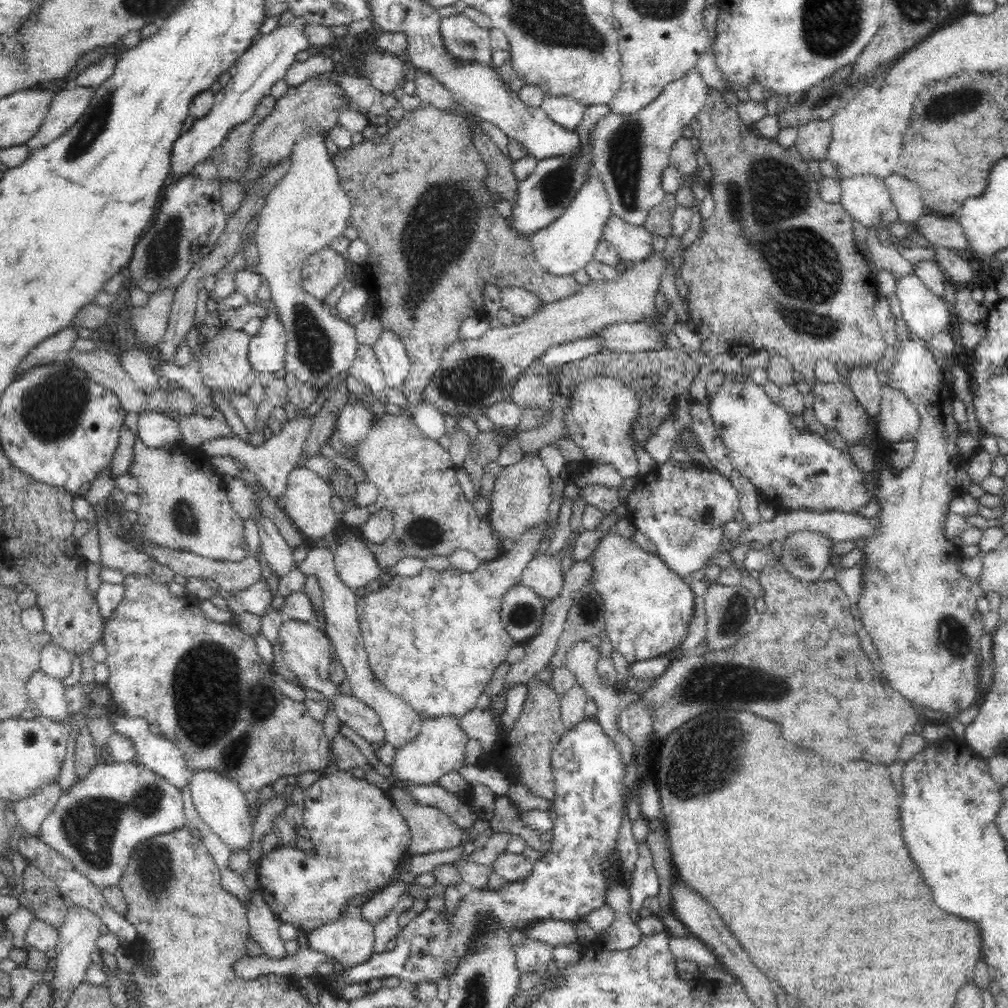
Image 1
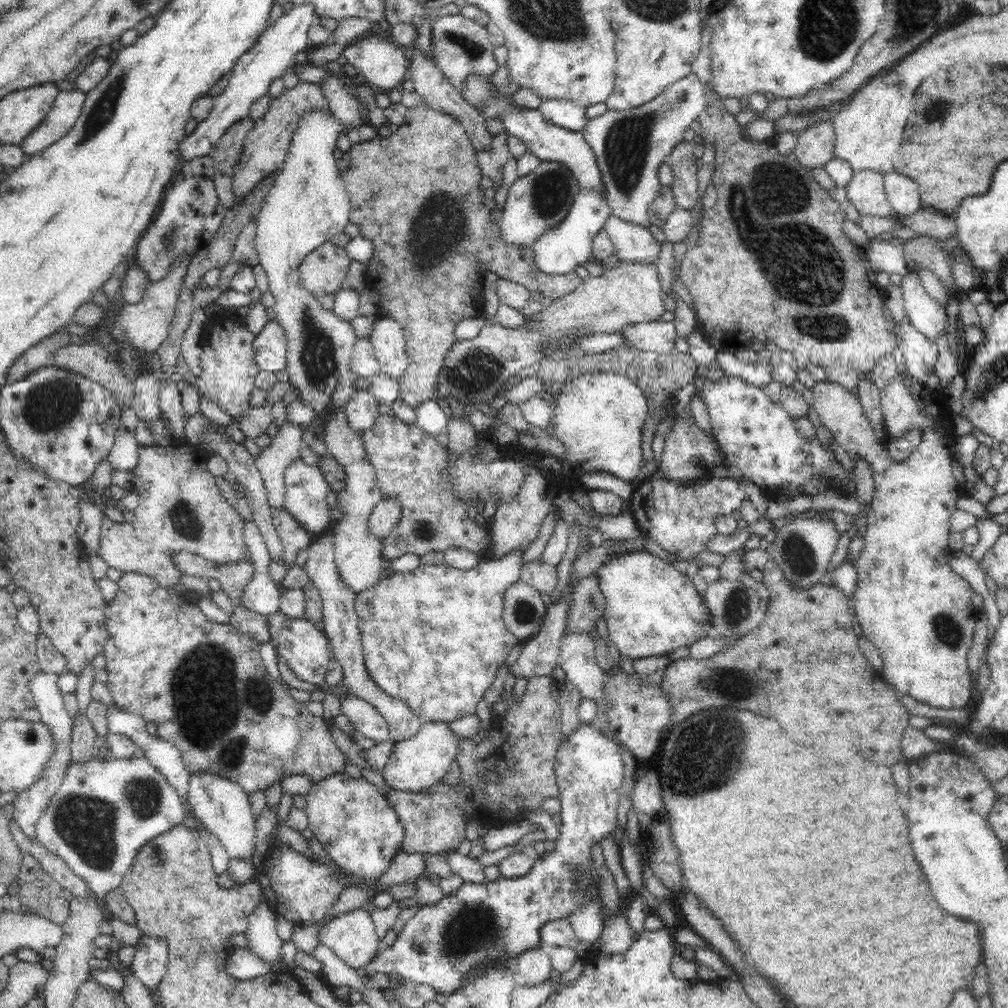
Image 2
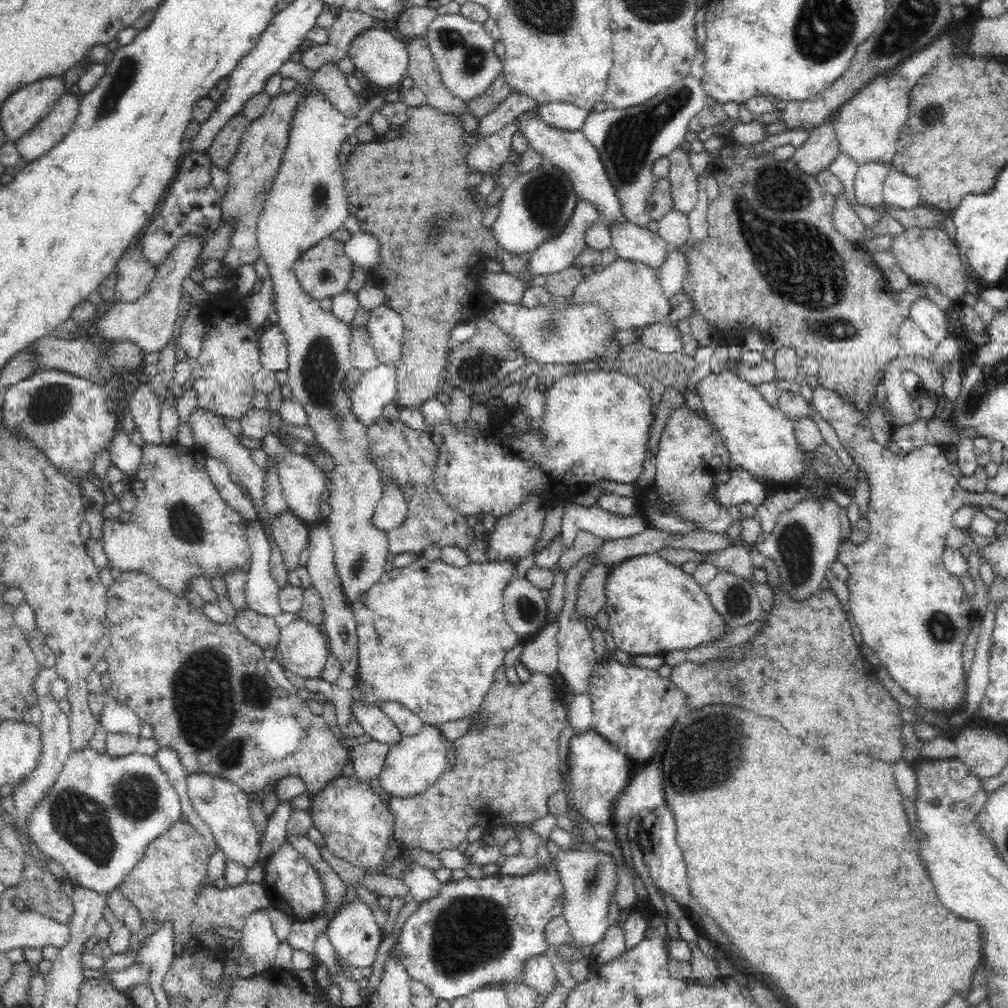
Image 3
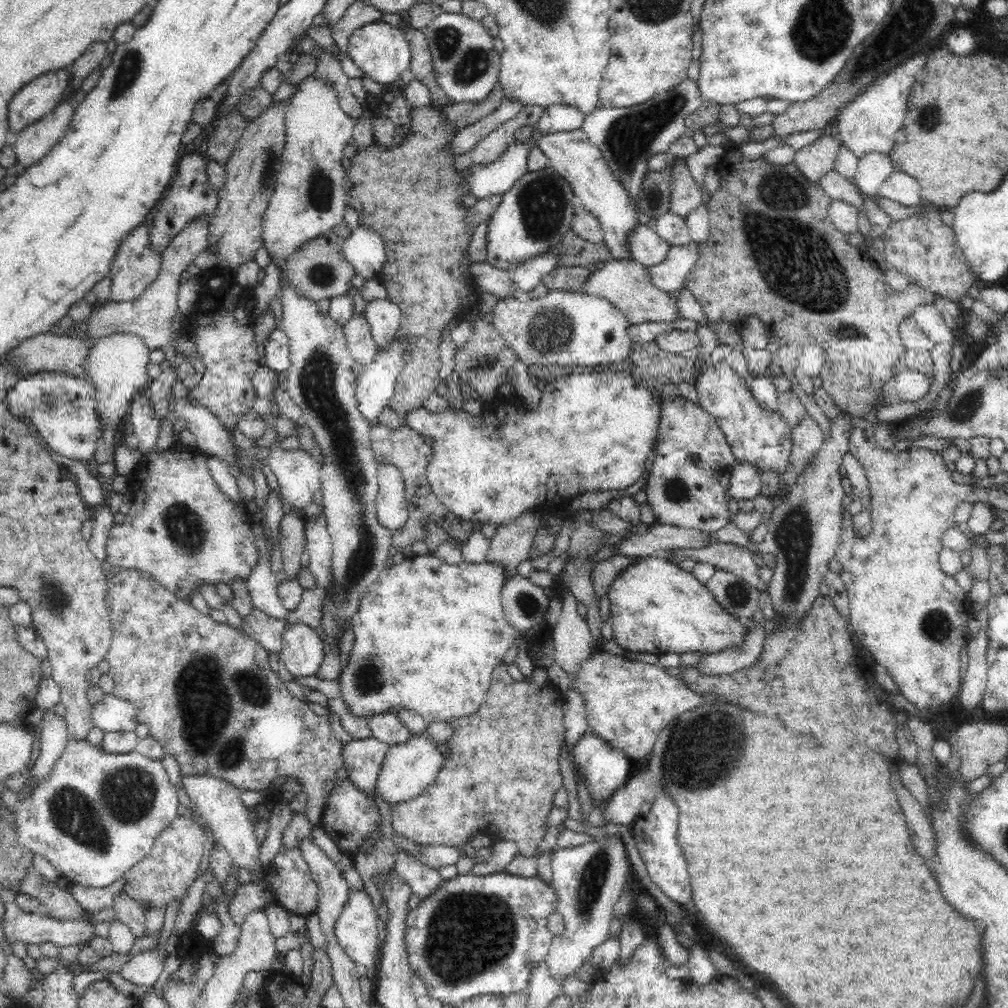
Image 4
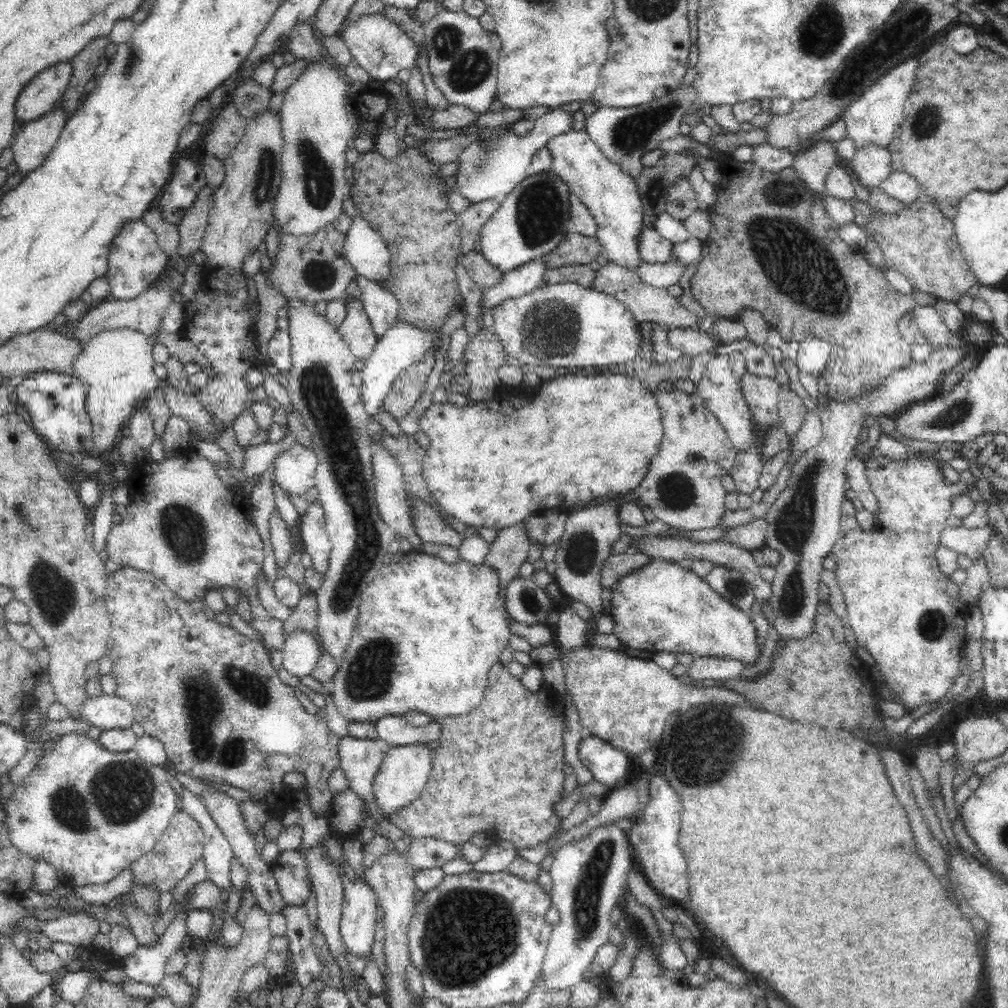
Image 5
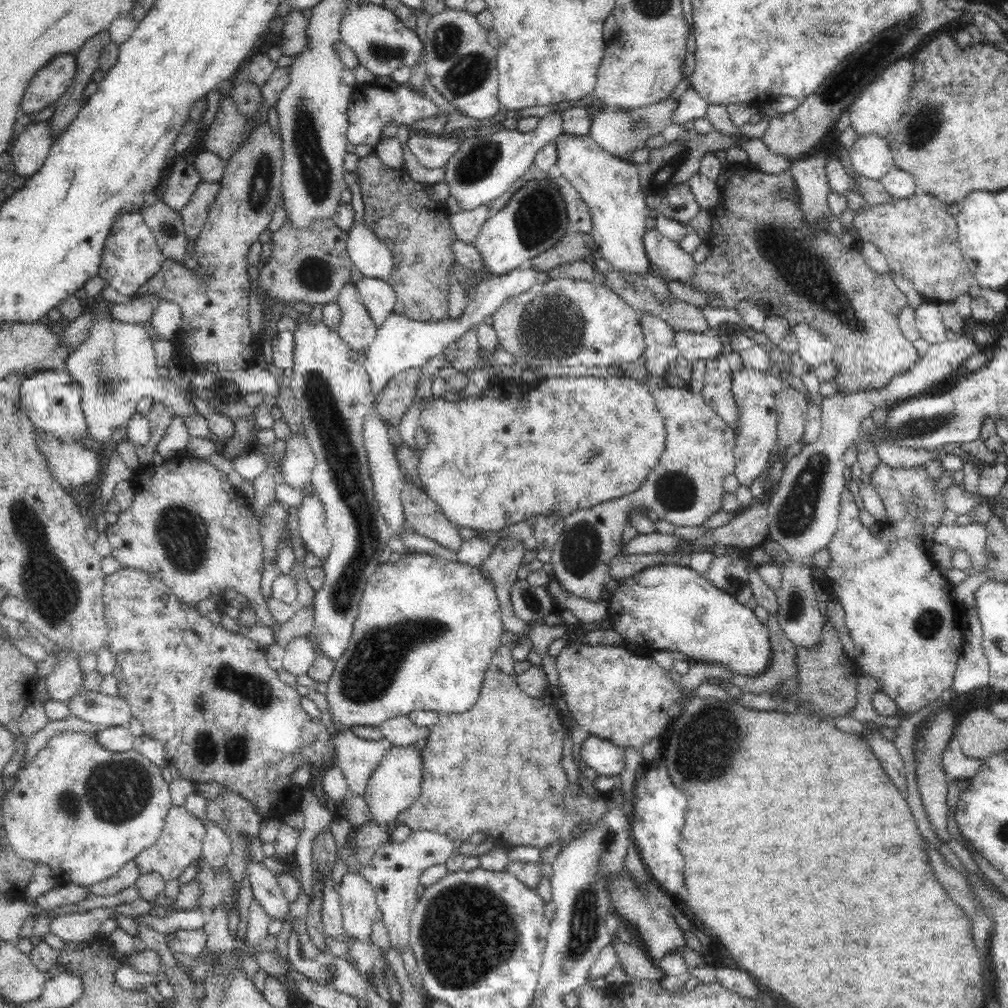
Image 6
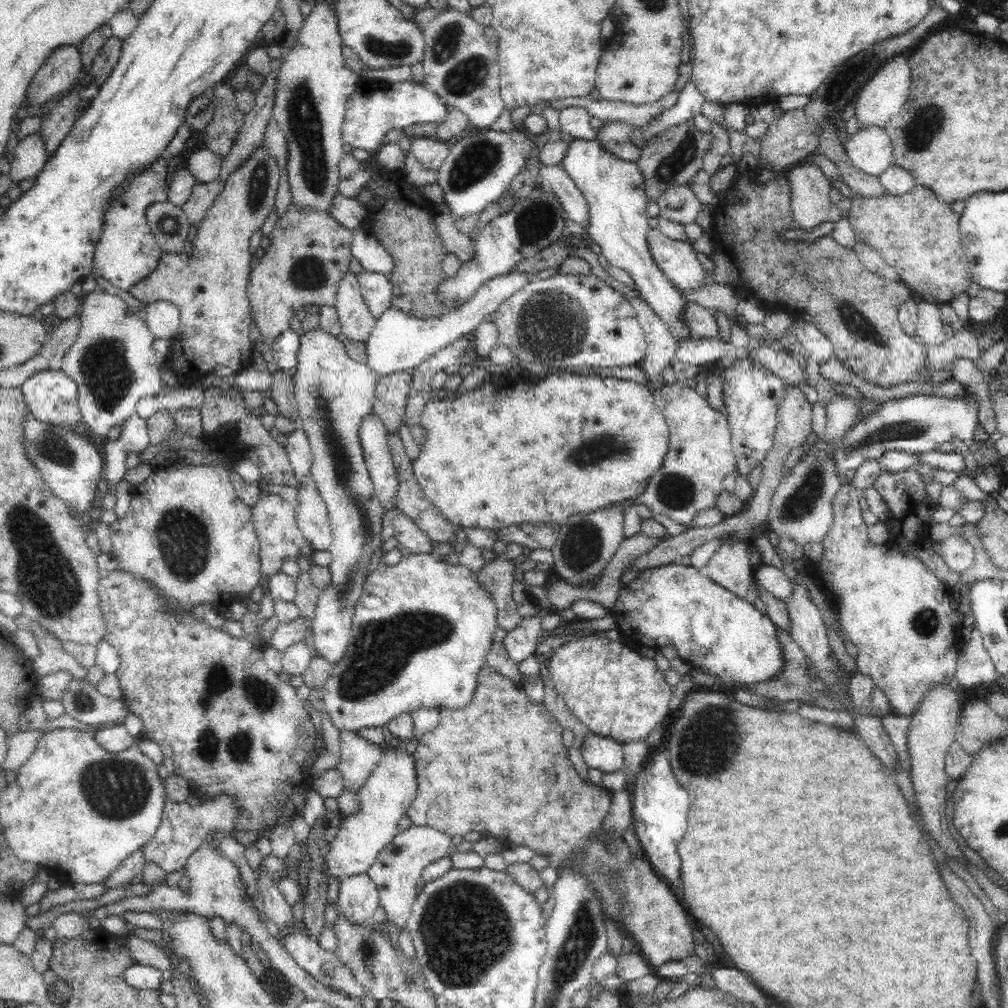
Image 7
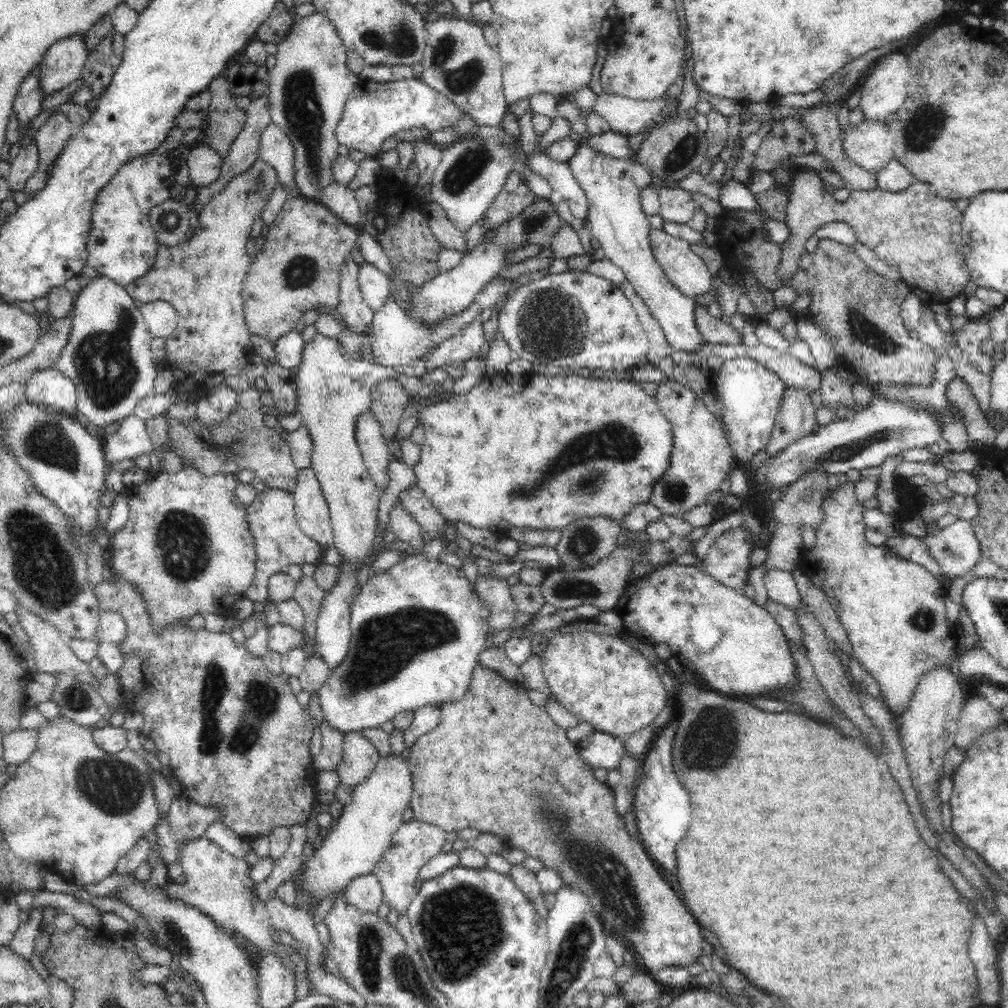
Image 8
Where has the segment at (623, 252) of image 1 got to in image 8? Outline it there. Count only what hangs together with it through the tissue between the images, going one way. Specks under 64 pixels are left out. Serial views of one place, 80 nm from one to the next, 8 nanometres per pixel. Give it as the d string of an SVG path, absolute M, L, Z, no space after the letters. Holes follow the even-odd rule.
M652 228L649 240L656 262L680 292L696 298L710 288L713 276L702 259L692 251L690 243L673 238L662 229Z

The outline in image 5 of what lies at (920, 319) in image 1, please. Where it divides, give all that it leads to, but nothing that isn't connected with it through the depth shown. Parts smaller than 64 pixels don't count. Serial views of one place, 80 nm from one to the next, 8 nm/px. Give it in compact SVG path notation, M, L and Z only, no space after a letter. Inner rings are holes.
M917 306L913 315L922 334L933 346L946 345L953 332L933 306Z

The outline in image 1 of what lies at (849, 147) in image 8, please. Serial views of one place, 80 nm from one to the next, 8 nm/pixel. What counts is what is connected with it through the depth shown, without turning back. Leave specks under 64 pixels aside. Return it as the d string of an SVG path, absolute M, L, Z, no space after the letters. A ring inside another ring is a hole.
M856 175L852 178L840 181L841 183L841 196L840 206L844 207L844 211L852 217L852 220L857 220L868 228L874 229L877 235L877 240L882 244L893 245L892 237L894 233L891 231L891 226L900 223L899 212L896 205L891 199L888 187L881 178L872 175Z

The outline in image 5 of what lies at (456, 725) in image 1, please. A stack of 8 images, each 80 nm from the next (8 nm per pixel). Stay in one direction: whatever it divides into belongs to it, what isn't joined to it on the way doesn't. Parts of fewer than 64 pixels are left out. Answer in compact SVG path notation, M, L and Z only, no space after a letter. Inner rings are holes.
M414 742L408 746L390 747L381 762L373 782L373 793L379 807L378 817L393 814L396 810L408 806L412 800L420 796L428 782L433 769L433 749L426 742Z

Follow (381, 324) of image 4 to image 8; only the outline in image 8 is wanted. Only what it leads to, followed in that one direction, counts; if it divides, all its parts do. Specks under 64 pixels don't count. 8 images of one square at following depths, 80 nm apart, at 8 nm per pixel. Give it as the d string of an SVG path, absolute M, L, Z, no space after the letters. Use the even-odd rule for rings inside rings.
M363 263L359 268L358 282L364 302L375 313L391 294L389 276L374 266Z

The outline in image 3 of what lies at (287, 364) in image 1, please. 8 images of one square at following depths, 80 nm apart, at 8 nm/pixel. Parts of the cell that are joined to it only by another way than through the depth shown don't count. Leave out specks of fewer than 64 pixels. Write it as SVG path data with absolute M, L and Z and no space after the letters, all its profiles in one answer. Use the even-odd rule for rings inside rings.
M316 91L314 96L304 98L300 102L298 110L294 113L288 144L272 188L268 192L266 200L264 200L257 226L260 258L266 264L270 279L272 279L272 292L275 294L274 312L278 316L277 324L283 331L288 343L288 380L286 382L290 384L293 398L306 409L308 413L307 426L310 426L314 431L318 445L325 452L328 452L336 463L336 468L330 476L330 484L327 486L332 493L329 502L332 514L325 522L333 542L333 559L337 574L350 606L359 595L372 588L385 574L384 566L386 566L386 555L388 554L388 539L385 532L378 531L371 523L375 507L383 498L386 485L380 480L379 470L376 469L371 460L366 434L367 428L360 424L356 415L350 410L350 392L346 391L346 383L344 383L346 372L352 368L350 362L352 327L338 320L332 312L325 312L320 307L319 301L304 292L293 271L293 264L300 258L301 254L316 247L316 244L330 238L334 234L333 232L342 228L344 221L350 216L342 165L340 159L338 159L341 144L344 140L347 140L350 134L354 134L361 124L368 123L370 117L386 104L385 97L375 96L368 103L362 104L356 118L346 118Z

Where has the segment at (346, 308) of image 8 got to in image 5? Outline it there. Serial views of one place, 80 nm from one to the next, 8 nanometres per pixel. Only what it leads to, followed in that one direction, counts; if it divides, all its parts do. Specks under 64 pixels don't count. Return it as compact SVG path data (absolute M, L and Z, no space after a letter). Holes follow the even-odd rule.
M344 299L347 301L347 315L338 327L338 332L343 336L358 364L361 364L372 354L377 338L366 316L363 303L356 299Z

